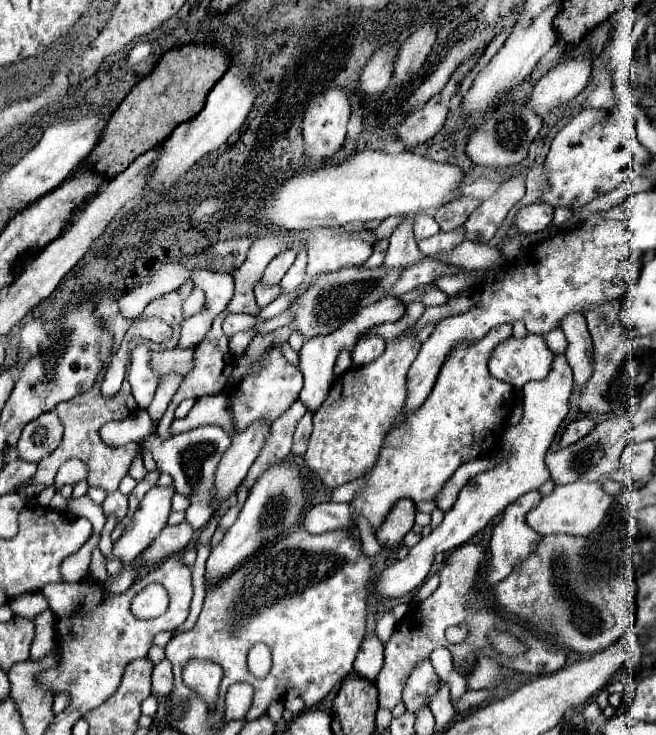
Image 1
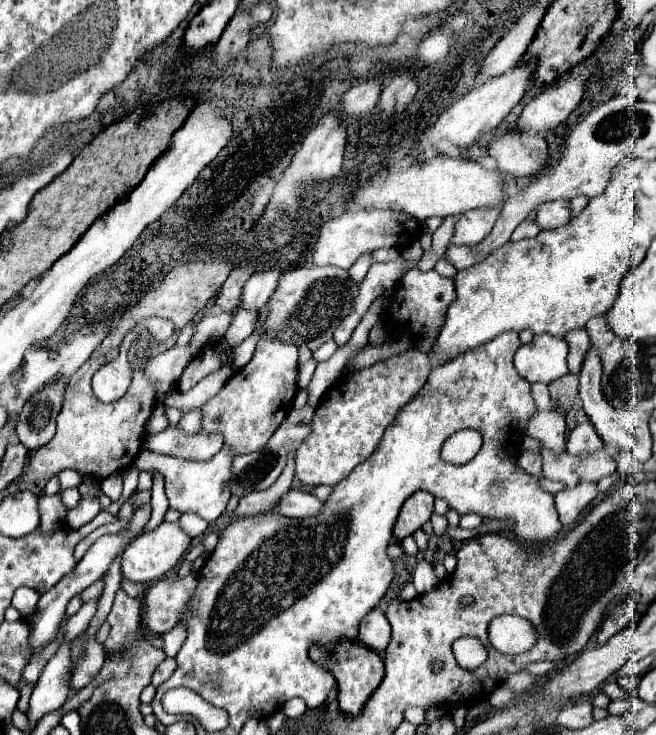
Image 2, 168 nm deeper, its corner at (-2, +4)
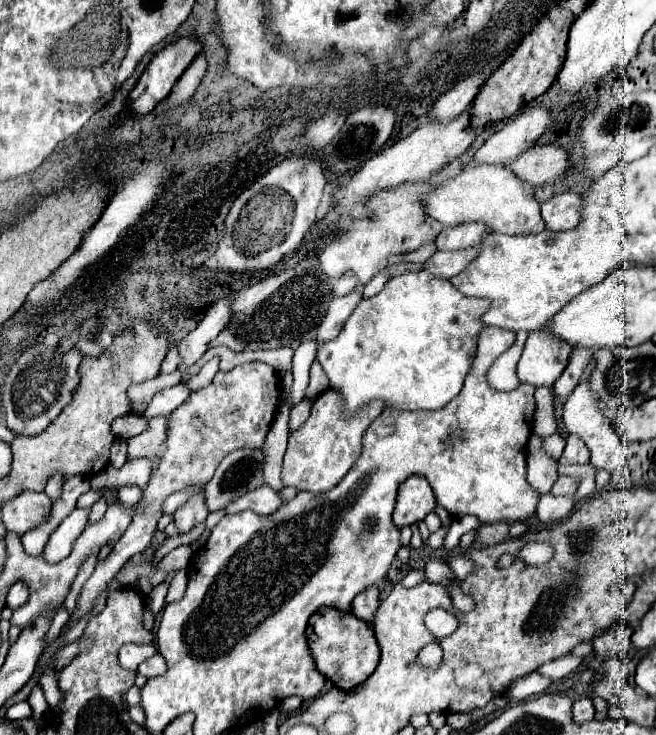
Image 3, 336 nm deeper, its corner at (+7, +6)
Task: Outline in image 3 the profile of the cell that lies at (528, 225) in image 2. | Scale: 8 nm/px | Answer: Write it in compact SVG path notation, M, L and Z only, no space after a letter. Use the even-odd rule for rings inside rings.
M492 164L466 166L458 176L438 182L438 188L426 196L426 214L444 226L484 222L486 228L502 234L538 234L546 228L540 216L540 204L532 194L526 194L522 180L510 168Z

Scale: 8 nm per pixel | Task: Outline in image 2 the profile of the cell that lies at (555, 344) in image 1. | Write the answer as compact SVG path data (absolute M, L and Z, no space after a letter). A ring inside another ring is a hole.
M581 328L581 330L571 330L567 336L565 336L565 342L569 346L569 356L567 356L567 362L569 362L569 372L571 374L579 374L579 366L583 362L583 354L589 350L591 342L589 342L589 336L587 332Z

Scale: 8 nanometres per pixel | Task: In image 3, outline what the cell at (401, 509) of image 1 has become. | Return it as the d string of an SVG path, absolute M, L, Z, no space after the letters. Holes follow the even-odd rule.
M410 476L398 488L398 504L394 508L394 524L398 528L424 520L438 506L436 496L424 476Z

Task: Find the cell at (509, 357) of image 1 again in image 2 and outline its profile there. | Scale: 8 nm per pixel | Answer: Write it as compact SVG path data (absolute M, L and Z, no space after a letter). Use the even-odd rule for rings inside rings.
M551 334L533 336L529 344L519 346L513 356L513 366L521 378L527 382L543 382L549 384L567 370L567 344L563 338L555 338Z

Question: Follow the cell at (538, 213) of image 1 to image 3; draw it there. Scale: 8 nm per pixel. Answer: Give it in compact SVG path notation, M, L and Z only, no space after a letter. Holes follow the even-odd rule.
M566 192L542 204L542 218L550 230L572 230L580 224L582 198L578 194Z

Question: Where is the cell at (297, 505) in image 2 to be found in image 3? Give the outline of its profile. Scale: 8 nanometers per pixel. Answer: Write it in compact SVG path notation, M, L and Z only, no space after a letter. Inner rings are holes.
M262 484L252 492L246 492L242 496L238 496L236 500L230 500L228 506L224 508L226 514L236 514L242 510L254 510L256 514L270 514L276 512L276 508L280 508L282 500L278 496L278 492L274 492L270 486Z

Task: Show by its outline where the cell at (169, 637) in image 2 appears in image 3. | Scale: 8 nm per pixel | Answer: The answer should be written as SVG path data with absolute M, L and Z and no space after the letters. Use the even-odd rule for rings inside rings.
M124 644L120 648L120 664L126 670L136 672L138 664L150 656L156 654L156 646L154 644L146 644L146 646L138 646L138 644Z

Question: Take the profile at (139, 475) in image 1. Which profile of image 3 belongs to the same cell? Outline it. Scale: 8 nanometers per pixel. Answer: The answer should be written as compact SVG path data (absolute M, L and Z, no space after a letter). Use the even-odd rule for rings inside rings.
M126 486L126 488L120 488L120 490L118 490L118 500L120 500L124 506L126 506L126 504L128 504L128 506L130 506L130 504L134 506L140 498L142 498L142 490L136 488L136 486Z

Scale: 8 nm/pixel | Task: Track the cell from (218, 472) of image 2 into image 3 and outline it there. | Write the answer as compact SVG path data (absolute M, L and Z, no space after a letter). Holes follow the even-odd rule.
M194 488L194 492L196 494L188 500L188 504L184 504L174 512L174 524L178 528L178 534L188 534L196 524L204 522L208 516L206 504L204 504L204 490Z

